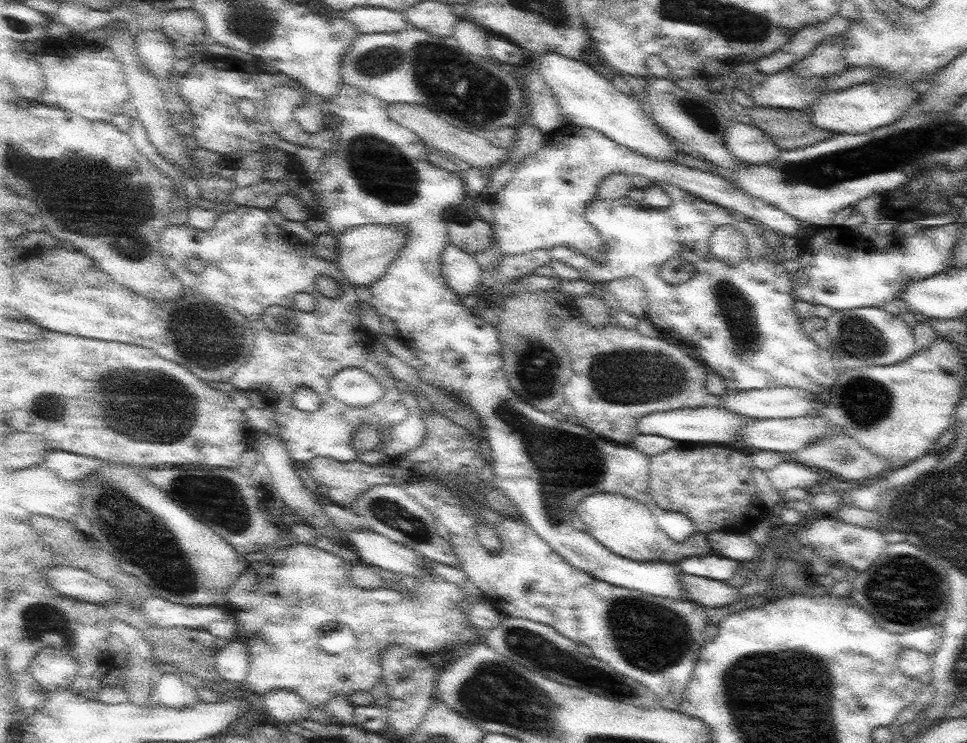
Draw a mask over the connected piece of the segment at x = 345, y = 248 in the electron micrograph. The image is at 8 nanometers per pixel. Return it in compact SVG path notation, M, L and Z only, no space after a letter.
M367 224L352 227L339 235L339 254L334 262L355 286L369 286L380 280L402 252L409 230L405 226Z

